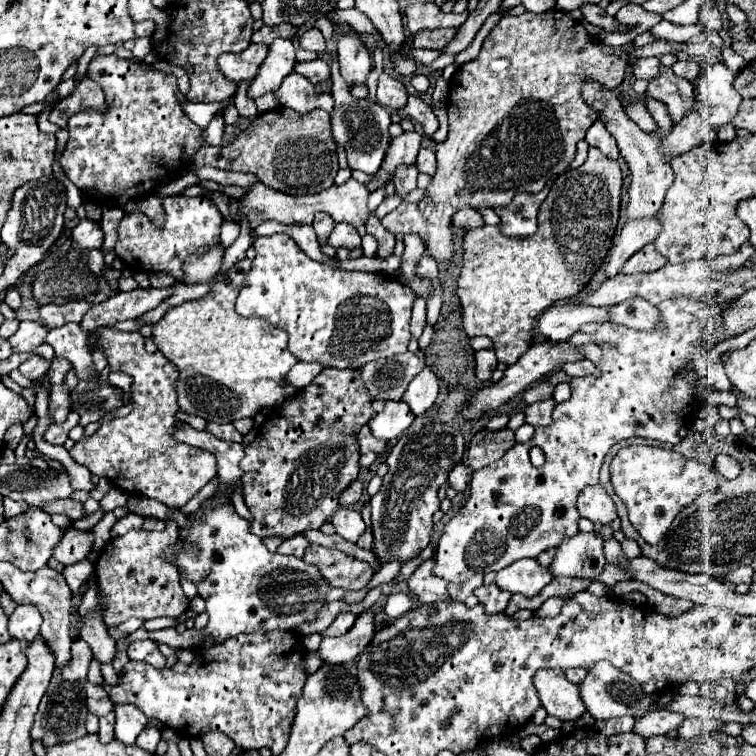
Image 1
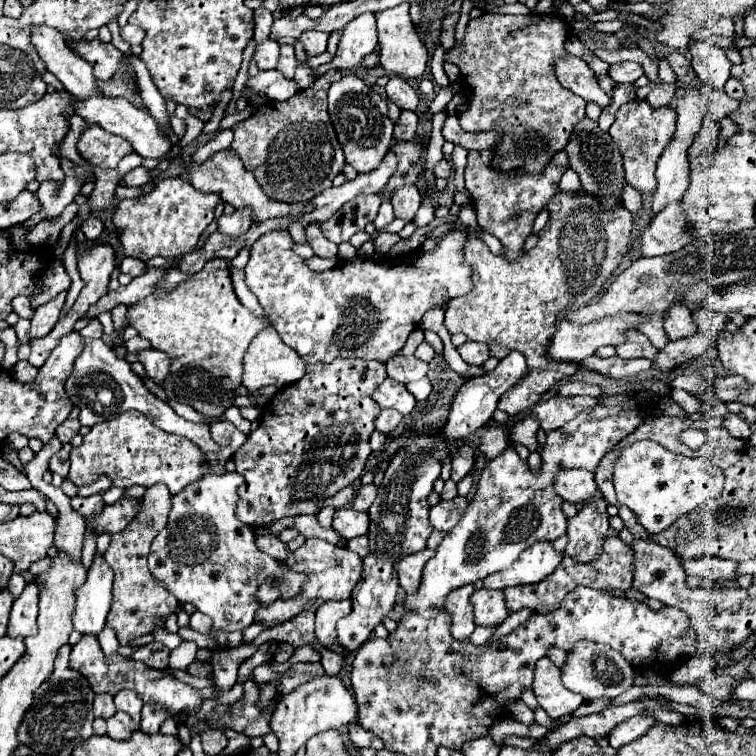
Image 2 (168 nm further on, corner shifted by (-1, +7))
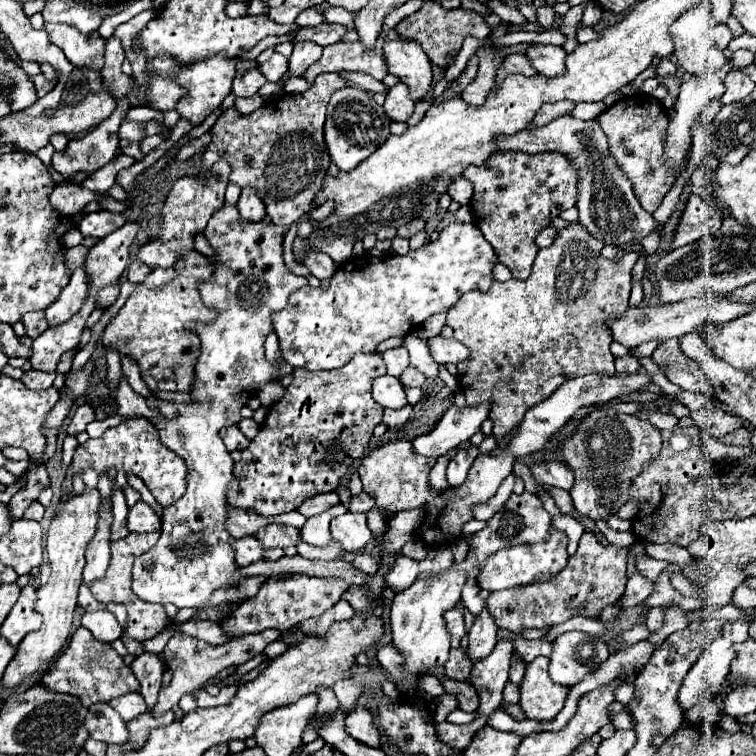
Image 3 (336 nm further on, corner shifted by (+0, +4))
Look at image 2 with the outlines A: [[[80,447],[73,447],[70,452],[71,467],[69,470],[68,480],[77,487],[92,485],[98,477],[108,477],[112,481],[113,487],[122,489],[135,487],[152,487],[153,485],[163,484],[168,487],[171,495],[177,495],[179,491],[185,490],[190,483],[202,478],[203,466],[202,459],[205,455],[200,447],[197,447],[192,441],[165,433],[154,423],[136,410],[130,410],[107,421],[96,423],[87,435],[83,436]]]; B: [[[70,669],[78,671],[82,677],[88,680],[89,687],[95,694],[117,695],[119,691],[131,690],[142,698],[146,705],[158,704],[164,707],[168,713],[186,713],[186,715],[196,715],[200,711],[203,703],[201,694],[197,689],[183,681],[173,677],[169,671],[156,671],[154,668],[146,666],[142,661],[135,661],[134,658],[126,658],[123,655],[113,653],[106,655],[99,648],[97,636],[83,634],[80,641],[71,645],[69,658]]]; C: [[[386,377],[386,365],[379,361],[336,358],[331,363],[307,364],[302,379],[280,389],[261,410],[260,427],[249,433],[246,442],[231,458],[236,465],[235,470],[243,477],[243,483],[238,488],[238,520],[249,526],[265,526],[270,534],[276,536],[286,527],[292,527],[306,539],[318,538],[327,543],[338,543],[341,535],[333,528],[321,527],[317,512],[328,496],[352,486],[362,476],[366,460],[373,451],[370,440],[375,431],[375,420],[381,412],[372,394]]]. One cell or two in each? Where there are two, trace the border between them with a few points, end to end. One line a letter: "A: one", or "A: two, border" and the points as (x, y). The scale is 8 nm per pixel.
A: one
B: one
C: two, border (316, 514), (291, 514), (282, 518), (276, 518), (265, 526)

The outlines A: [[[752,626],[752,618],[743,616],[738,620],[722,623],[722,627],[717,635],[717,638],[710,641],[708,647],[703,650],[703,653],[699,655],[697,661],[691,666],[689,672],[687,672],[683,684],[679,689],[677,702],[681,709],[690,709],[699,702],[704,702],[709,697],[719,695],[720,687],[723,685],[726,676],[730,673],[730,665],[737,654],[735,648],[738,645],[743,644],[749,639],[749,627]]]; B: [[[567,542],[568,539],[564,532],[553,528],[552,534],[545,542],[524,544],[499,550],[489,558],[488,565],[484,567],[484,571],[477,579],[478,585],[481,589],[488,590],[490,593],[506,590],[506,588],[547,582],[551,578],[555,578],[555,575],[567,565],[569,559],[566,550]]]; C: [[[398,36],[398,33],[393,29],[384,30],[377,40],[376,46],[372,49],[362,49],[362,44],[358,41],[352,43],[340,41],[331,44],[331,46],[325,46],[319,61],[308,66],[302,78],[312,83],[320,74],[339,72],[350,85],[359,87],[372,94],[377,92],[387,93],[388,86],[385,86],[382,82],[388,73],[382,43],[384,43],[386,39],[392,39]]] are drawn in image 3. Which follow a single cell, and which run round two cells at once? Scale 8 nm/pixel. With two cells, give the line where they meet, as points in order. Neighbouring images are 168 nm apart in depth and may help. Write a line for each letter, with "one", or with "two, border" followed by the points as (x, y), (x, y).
A: one
B: one
C: two, border (341, 73), (363, 72), (381, 81)

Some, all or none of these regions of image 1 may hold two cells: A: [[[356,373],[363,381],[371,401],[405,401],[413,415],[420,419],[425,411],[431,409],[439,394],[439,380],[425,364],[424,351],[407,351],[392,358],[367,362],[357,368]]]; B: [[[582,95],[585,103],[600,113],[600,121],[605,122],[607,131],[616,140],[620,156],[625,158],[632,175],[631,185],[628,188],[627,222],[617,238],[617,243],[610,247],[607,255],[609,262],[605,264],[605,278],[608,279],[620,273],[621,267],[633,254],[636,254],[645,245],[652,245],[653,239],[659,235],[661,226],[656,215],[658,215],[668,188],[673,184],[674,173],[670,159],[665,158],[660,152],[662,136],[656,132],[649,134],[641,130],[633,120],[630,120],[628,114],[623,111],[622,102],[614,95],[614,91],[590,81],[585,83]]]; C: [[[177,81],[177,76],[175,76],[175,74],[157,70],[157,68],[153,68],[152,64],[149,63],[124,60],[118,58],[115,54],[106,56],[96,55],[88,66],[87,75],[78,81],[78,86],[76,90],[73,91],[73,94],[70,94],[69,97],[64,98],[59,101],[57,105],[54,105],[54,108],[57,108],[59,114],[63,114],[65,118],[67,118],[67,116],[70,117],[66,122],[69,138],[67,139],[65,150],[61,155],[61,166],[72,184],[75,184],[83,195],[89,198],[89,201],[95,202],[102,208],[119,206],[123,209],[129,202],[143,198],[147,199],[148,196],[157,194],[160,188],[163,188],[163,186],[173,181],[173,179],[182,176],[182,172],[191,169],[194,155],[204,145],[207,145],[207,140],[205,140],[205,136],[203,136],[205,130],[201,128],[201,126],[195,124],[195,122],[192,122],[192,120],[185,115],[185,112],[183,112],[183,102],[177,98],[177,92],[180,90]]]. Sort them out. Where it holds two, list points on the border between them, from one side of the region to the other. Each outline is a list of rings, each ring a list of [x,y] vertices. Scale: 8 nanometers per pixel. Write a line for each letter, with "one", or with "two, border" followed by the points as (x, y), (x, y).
A: two, border (425, 364), (407, 384), (402, 394), (402, 399)
B: two, border (655, 217), (642, 217), (627, 221)
C: two, border (87, 74), (103, 92), (105, 108), (101, 111), (94, 108), (82, 108), (69, 116)

